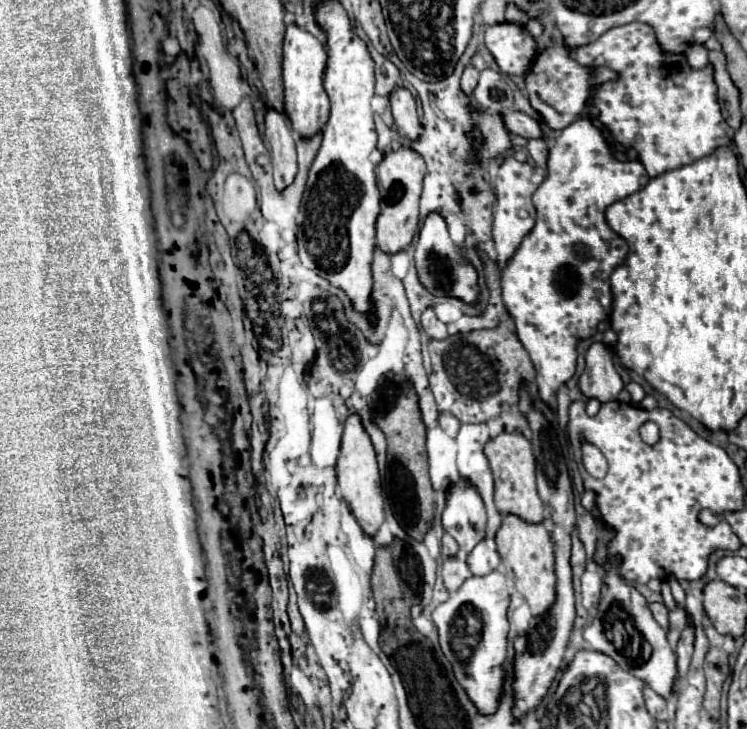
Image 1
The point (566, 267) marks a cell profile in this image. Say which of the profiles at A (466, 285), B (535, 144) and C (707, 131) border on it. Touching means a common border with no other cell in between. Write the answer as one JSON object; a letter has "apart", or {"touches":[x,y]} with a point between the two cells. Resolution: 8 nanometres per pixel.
{"A":"apart","B":{"touches":[547,157]},"C":{"touches":[644,168]}}

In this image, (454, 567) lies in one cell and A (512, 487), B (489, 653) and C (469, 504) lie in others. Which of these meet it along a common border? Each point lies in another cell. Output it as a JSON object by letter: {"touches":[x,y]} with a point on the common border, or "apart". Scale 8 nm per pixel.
{"A":"apart","B":{"touches":[461,585]},"C":{"touches":[461,558]}}

